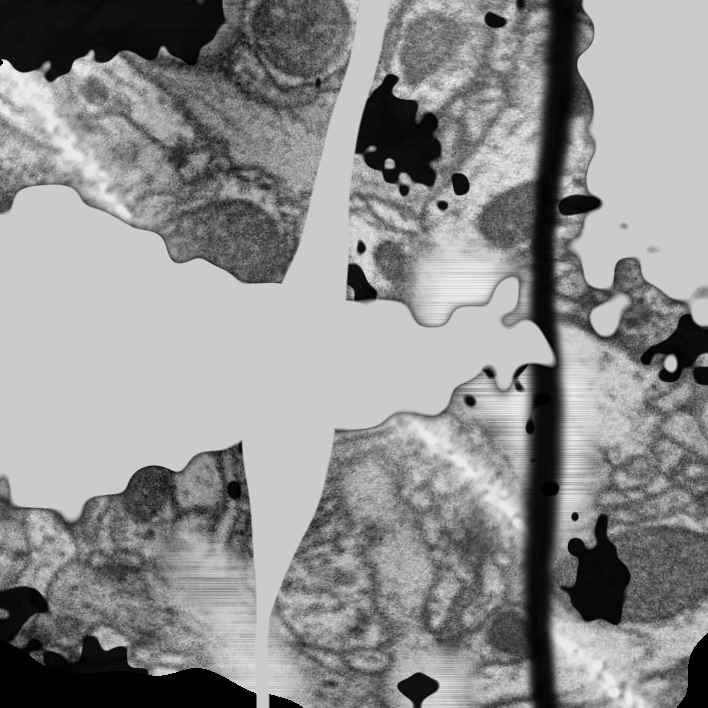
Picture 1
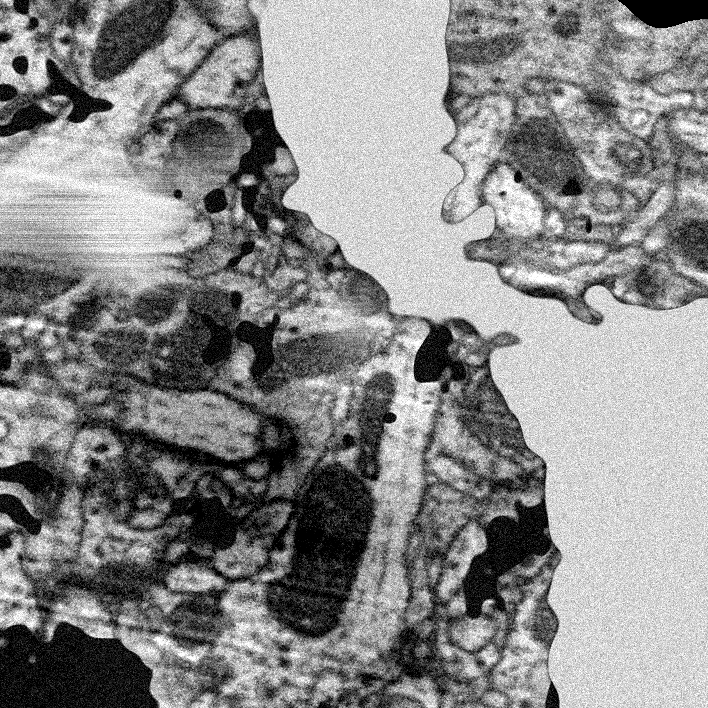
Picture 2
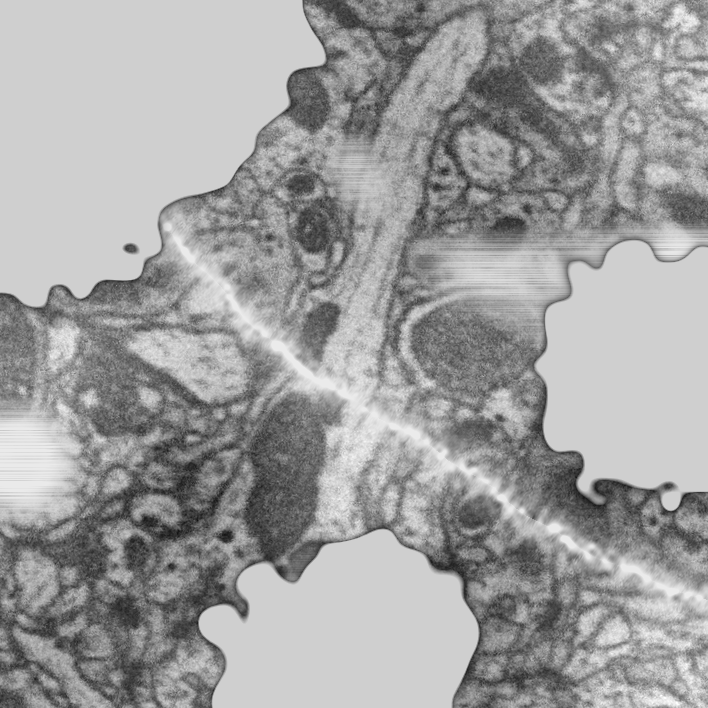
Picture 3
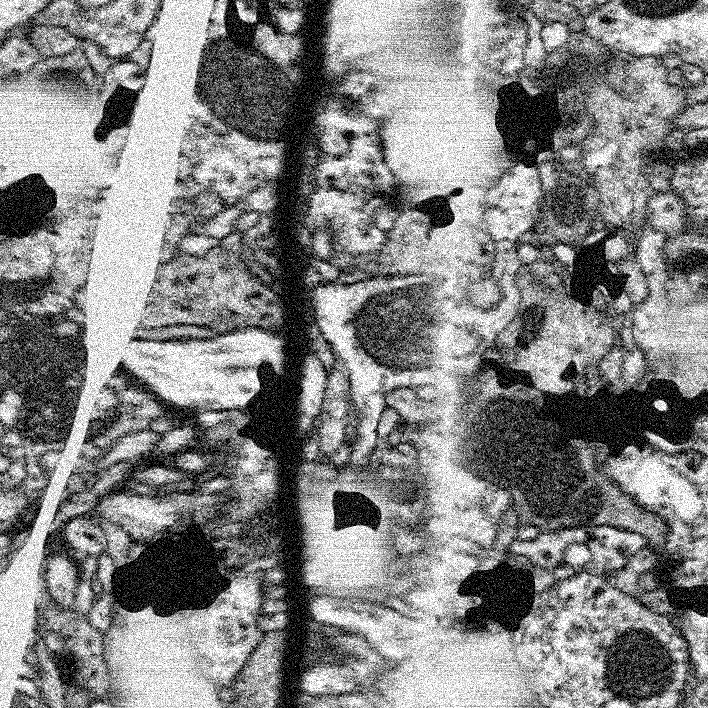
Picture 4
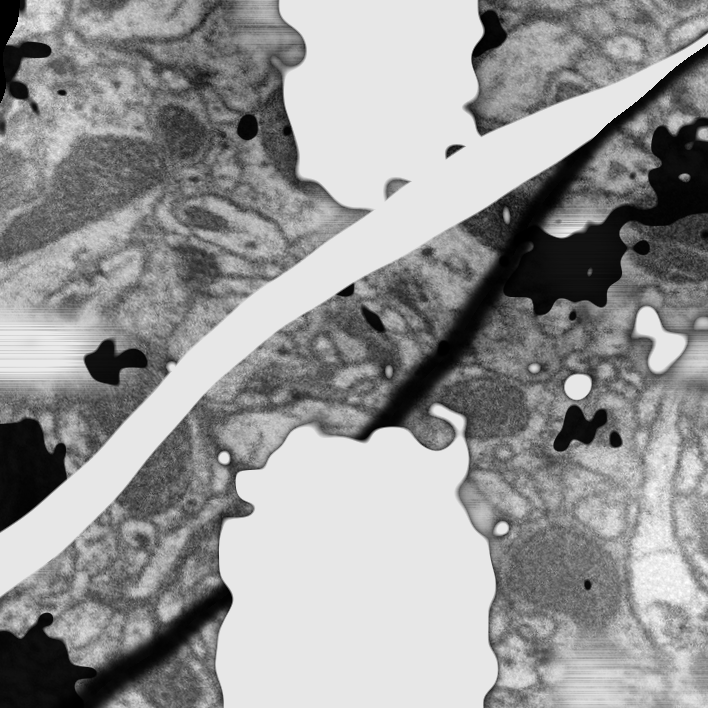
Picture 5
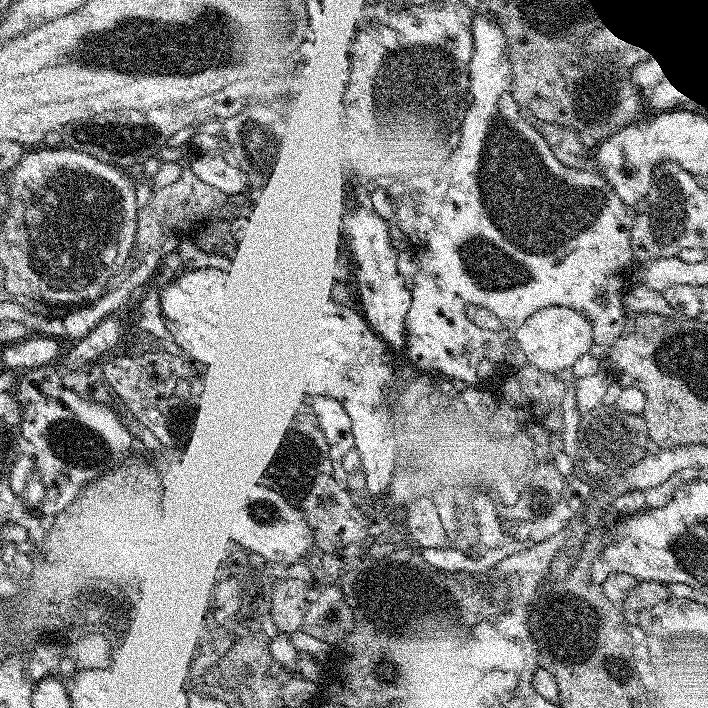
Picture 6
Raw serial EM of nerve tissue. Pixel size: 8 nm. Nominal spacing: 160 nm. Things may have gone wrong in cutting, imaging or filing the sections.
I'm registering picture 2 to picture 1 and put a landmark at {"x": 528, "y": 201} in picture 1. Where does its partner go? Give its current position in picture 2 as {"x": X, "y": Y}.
{"x": 340, "y": 535}

